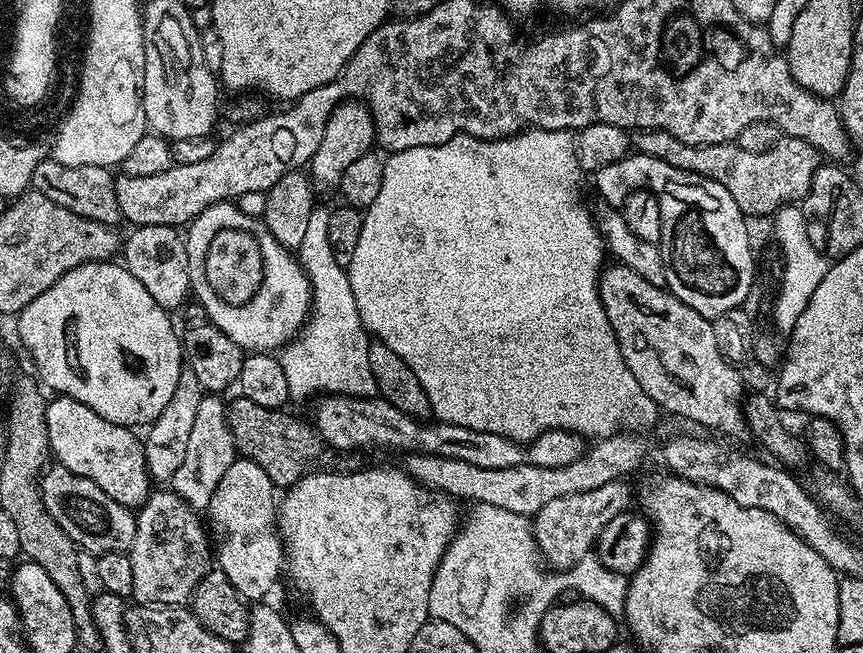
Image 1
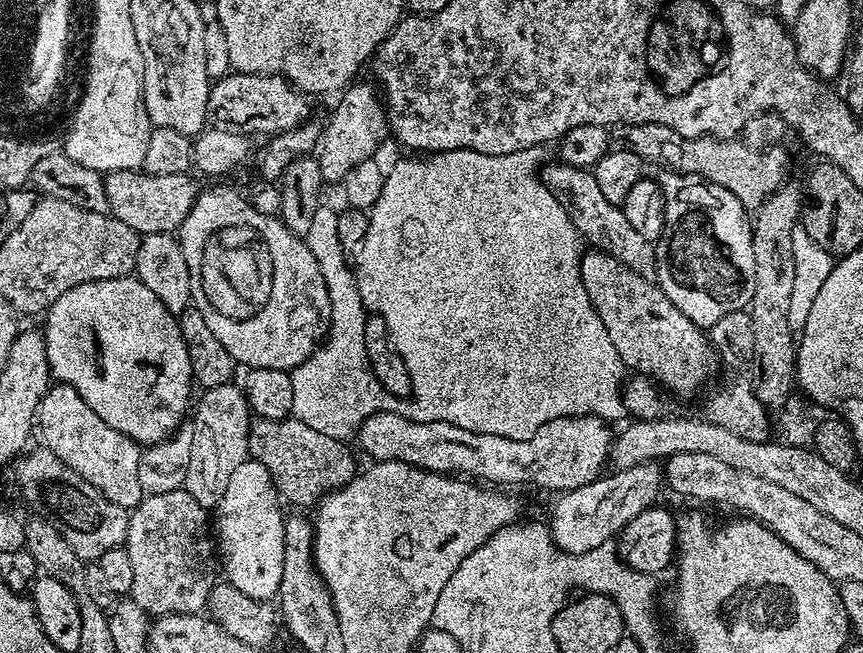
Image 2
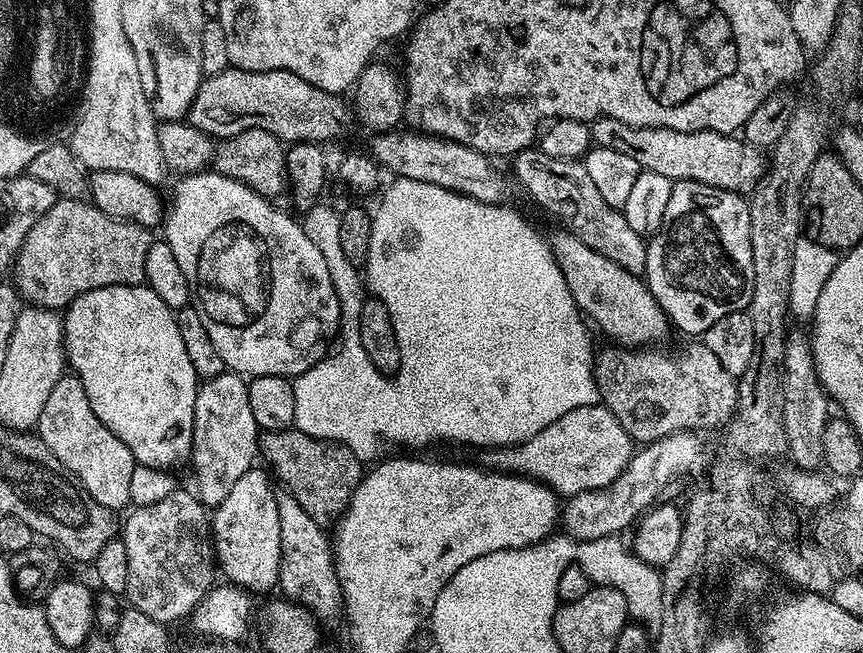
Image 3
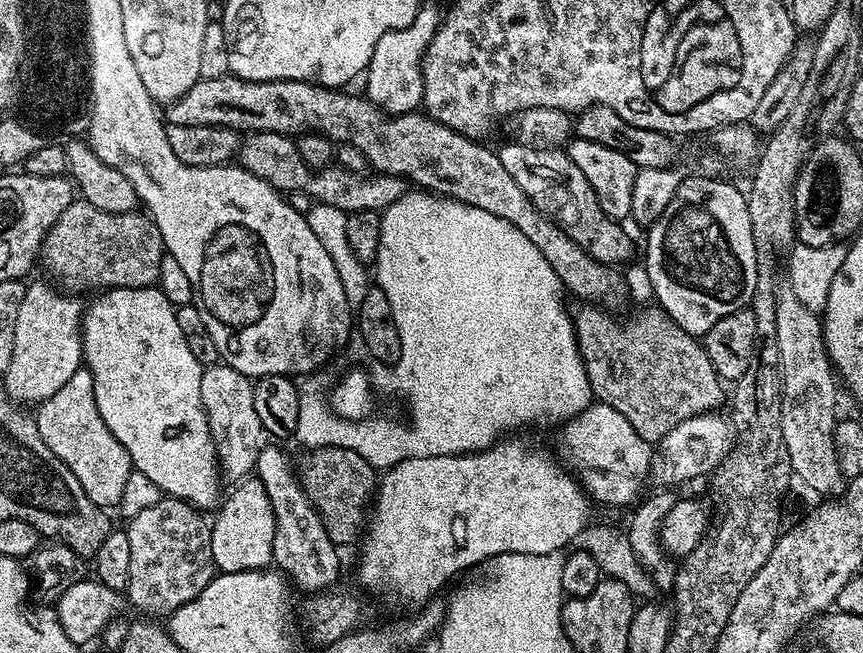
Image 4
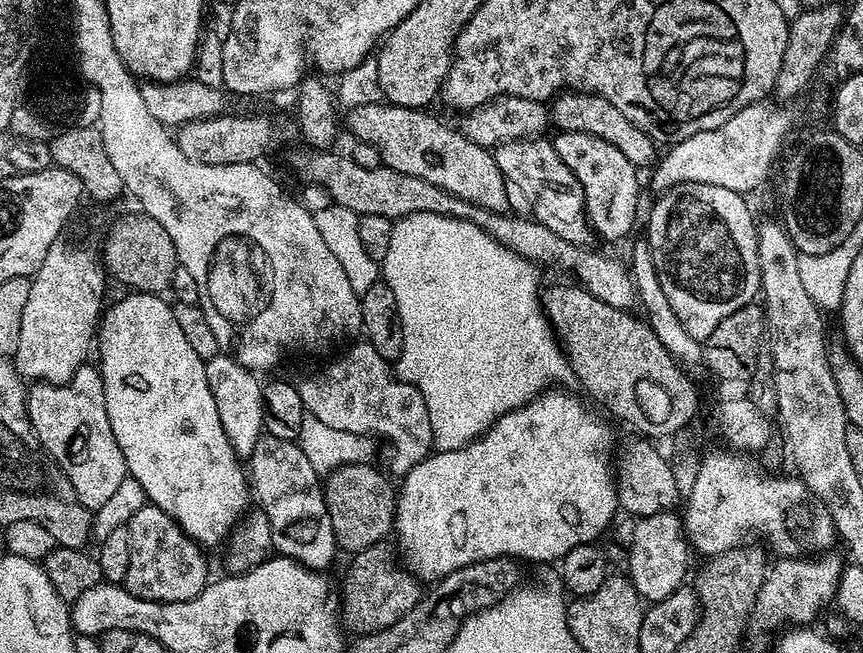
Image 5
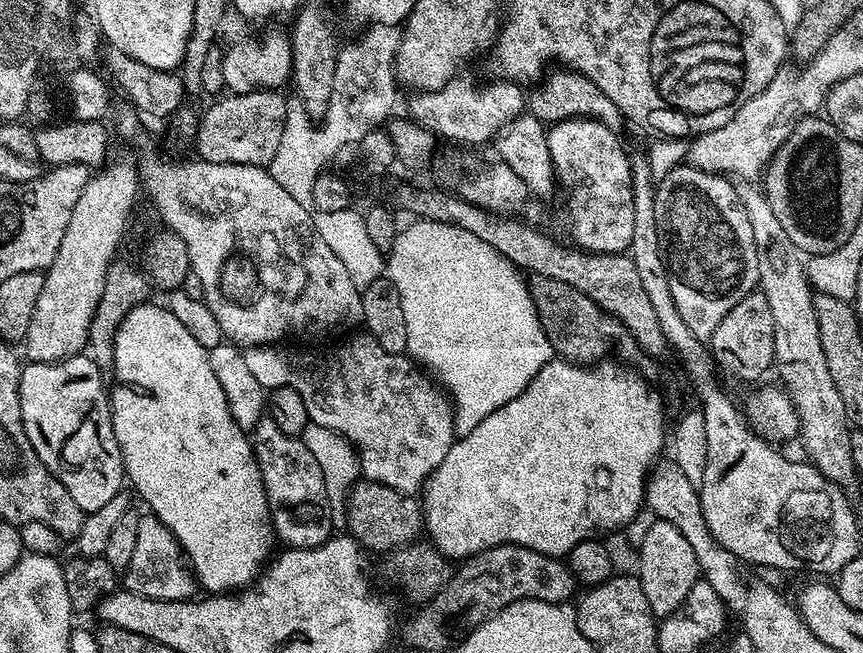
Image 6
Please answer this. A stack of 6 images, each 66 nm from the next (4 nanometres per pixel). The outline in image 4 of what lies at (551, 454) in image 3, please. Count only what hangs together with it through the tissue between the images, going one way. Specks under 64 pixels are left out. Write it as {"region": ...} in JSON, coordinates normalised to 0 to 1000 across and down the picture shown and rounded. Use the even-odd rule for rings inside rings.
{"region":[[[695,614],[683,617],[669,637],[652,645],[654,663],[643,697],[666,729],[672,746],[691,770],[723,775],[737,760],[744,735],[752,727],[756,683],[735,658],[730,646],[709,622]],[[649,697],[649,698],[648,698]]]}

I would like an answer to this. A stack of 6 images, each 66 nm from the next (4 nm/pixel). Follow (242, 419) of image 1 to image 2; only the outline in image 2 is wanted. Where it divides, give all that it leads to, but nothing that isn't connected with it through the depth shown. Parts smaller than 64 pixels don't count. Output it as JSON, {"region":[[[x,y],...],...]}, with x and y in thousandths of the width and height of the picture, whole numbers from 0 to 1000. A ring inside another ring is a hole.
{"region":[[[335,640],[331,643],[293,642],[287,652],[287,695],[308,714],[316,741],[330,767],[348,778],[360,779],[372,760],[389,752],[415,727],[413,704],[404,681],[378,665],[368,665],[355,646]]]}

